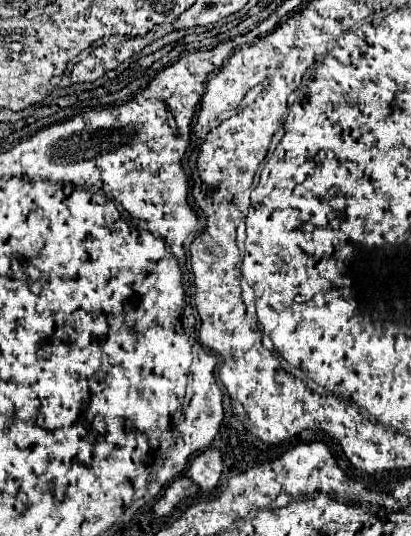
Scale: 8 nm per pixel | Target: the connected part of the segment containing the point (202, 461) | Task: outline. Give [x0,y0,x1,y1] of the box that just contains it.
[184,449,222,491]

